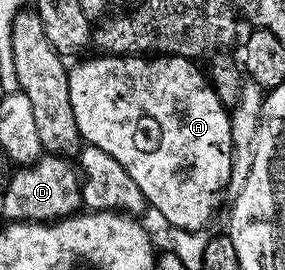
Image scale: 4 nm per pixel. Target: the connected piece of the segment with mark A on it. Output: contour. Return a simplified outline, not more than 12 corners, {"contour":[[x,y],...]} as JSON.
{"contour":[[197,62],[69,68],[79,136],[171,228],[231,186],[231,112]]}

